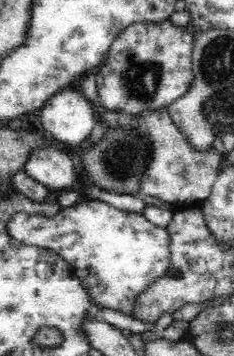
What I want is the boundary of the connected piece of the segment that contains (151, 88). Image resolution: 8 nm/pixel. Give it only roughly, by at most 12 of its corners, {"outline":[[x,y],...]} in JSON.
{"outline":[[132,23],[96,74],[101,106],[166,109],[194,83],[193,31]]}

